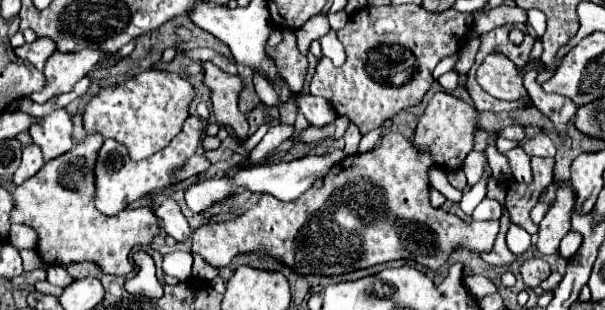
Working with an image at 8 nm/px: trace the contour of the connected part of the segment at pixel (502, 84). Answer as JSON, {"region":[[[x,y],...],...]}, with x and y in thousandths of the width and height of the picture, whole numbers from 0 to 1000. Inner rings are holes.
{"region":[[[812,171],[788,223],[788,268],[815,313],[835,326],[878,326],[864,281],[871,216],[855,216],[838,177]]]}

